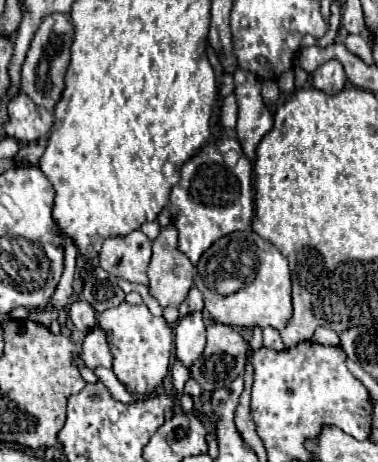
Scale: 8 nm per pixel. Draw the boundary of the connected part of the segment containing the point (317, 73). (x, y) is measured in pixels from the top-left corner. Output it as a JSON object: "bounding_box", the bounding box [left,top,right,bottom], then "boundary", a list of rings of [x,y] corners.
{"bounding_box":[312,60,346,96],"boundary":[[[328,60],[312,72],[312,88],[320,90],[328,96],[344,90],[344,84],[346,84],[346,76],[344,76],[344,68],[338,60]]]}

